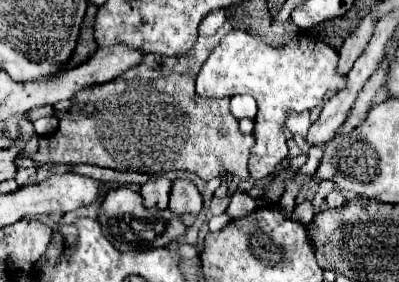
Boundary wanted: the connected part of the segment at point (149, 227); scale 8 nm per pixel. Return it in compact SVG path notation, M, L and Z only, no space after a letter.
M116 188L108 190L100 210L98 220L102 224L104 236L120 250L120 252L146 252L152 248L164 248L172 242L178 242L186 234L186 224L182 216L170 208L164 210L150 210L144 206L144 198L140 192L130 188Z

